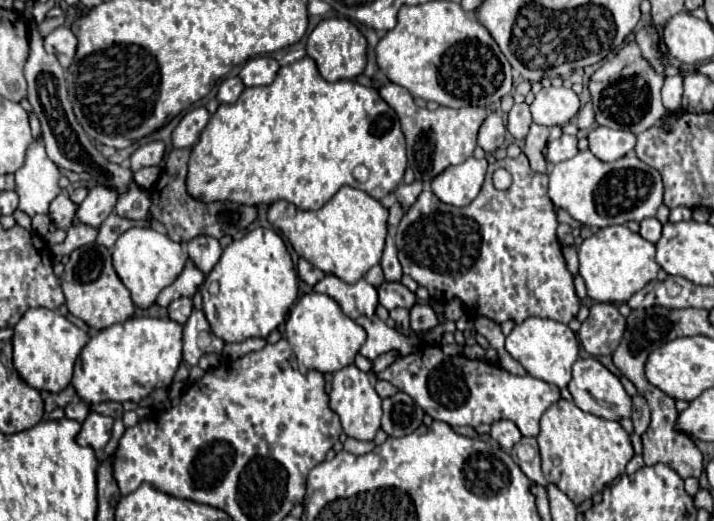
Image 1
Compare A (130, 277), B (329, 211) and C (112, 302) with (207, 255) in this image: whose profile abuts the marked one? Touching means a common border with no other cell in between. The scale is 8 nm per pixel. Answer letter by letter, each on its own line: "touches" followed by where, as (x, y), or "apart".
A: touches (185, 252)
B: apart
C: apart

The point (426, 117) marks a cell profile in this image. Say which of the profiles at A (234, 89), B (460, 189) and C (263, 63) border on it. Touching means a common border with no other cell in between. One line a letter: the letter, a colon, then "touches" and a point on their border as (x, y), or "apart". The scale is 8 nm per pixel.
A: apart
B: touches (448, 167)
C: apart

